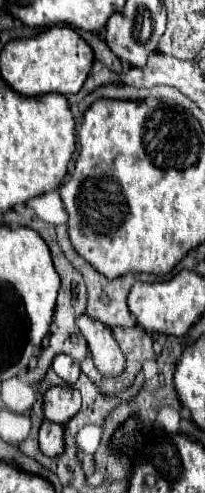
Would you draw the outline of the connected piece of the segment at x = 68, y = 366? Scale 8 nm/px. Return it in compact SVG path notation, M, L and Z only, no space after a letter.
M58 354L52 362L52 368L66 384L74 384L80 376L80 364L74 362L68 354Z

